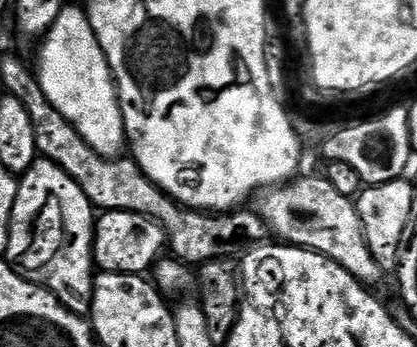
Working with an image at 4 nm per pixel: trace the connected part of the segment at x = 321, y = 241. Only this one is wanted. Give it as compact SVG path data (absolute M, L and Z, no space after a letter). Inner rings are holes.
M325 175L300 177L260 194L259 214L266 230L272 236L274 233L278 242L322 253L327 259L339 263L339 267L343 267L366 287L379 284L383 270L367 247L354 198L335 191Z

